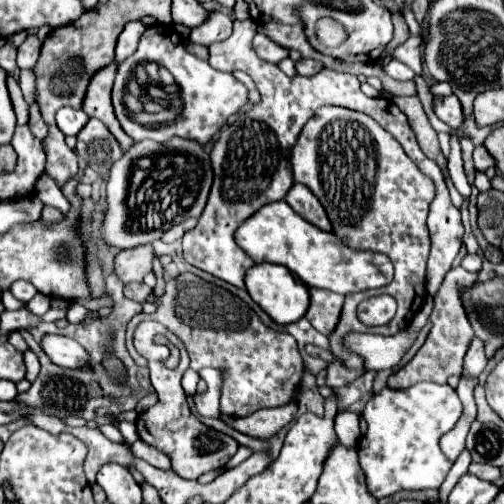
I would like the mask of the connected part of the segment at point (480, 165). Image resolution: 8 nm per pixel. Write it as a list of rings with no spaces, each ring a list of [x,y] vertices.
[[[476,146],[476,148],[474,148],[474,168],[476,168],[478,172],[486,172],[486,170],[492,168],[492,166],[496,166],[496,162],[494,162],[494,158],[490,156],[490,152],[488,152],[484,146]]]

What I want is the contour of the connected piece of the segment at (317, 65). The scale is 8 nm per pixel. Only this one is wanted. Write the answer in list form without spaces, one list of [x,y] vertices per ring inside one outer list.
[[[304,58],[300,62],[296,62],[296,70],[298,74],[302,76],[314,76],[318,70],[322,70],[324,64],[320,60],[310,60],[310,58]]]

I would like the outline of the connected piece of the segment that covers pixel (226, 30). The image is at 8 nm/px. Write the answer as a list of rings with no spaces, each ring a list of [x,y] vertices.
[[[214,10],[210,14],[210,18],[202,26],[190,30],[190,40],[194,44],[210,46],[214,42],[226,40],[230,34],[232,34],[232,20],[230,20],[230,16],[226,16],[220,10]]]

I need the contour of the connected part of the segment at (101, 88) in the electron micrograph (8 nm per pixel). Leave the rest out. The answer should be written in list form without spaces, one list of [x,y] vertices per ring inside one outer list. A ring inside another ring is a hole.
[[[112,62],[110,66],[104,66],[102,70],[98,70],[98,74],[94,74],[94,78],[90,78],[90,86],[86,90],[82,108],[88,116],[102,120],[106,124],[106,128],[116,136],[120,148],[126,152],[130,146],[134,146],[134,140],[120,128],[120,122],[116,120],[114,110],[110,106],[110,92],[112,92],[116,68],[118,68],[116,62]]]

